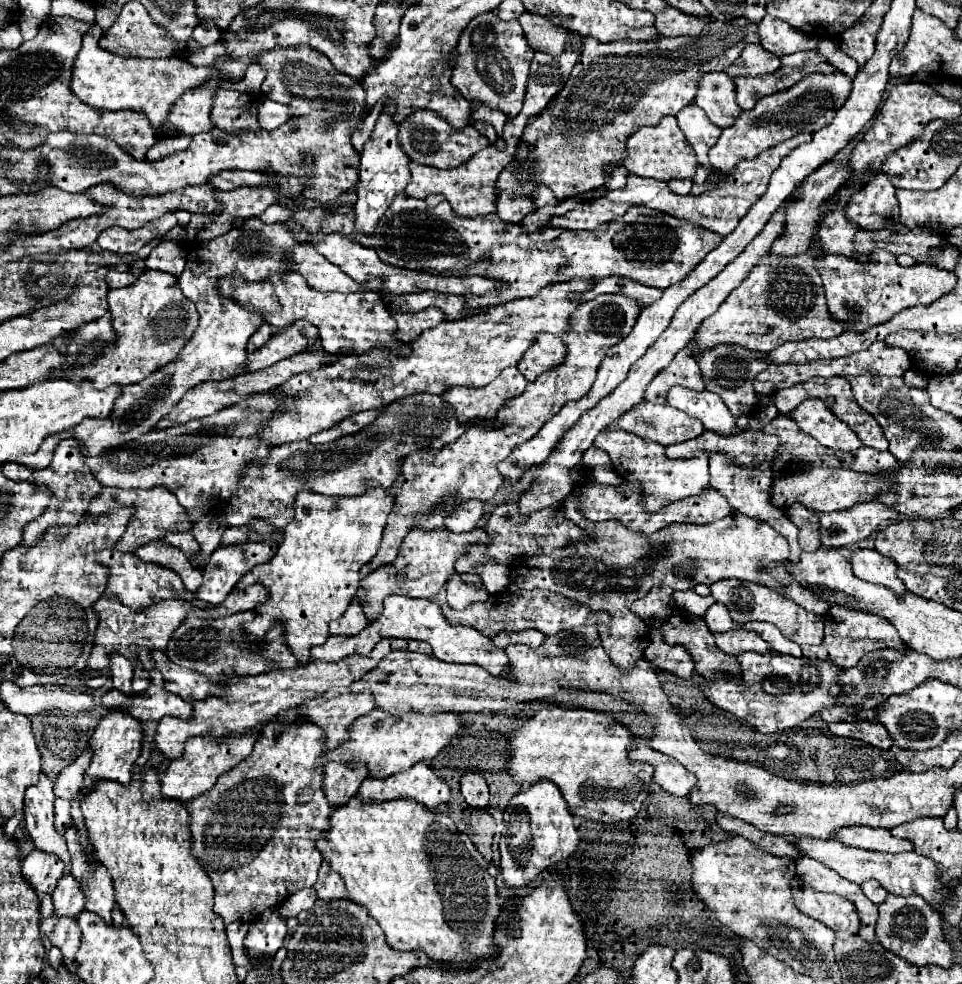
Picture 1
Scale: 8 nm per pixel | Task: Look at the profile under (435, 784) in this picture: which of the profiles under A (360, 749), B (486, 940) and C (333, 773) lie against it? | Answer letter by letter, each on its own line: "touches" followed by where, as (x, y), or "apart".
A: touches (396, 772)
B: touches (397, 799)
C: touches (359, 785)

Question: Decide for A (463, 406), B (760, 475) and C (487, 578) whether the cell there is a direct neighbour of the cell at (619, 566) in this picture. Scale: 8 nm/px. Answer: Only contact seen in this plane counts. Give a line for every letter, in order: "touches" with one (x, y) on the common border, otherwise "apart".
A: apart
B: touches (771, 528)
C: touches (508, 578)

